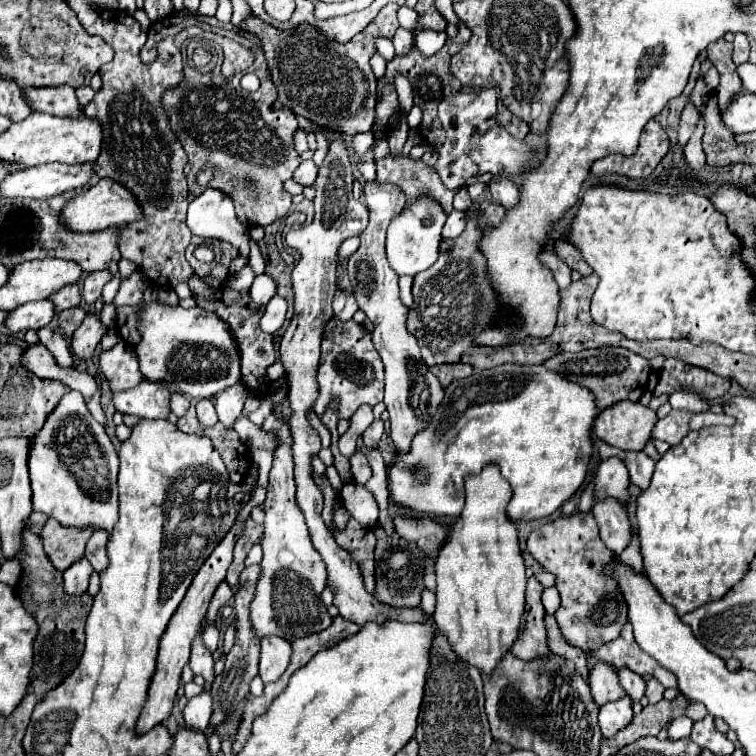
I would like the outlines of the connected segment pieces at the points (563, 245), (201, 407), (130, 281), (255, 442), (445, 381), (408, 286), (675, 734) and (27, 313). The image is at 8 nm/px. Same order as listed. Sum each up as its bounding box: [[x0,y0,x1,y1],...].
[[556,241,594,275],[196,399,218,427],[114,269,146,307],[232,415,276,451],[430,365,474,389],[399,276,413,308],[668,717,692,739],[4,299,54,335]]

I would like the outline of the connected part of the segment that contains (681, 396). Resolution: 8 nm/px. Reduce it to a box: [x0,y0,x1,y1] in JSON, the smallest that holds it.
[670,391,708,413]

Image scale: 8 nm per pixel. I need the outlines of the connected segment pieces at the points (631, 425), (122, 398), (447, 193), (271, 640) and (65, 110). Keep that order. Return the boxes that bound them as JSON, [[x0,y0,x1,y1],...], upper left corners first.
[[594,401,656,451],[114,379,170,419],[376,155,454,211],[260,637,290,683],[26,85,82,117]]

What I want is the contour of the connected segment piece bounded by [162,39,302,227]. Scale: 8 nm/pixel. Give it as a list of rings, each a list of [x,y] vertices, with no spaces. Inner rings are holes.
[[[248,39],[248,48],[253,48],[255,61],[247,72],[259,72],[262,82],[258,93],[248,93],[240,87],[240,77],[226,79],[220,69],[216,73],[198,73],[186,67],[184,81],[170,89],[162,103],[170,115],[170,127],[180,137],[191,164],[187,176],[189,190],[195,197],[201,194],[201,187],[195,183],[199,168],[206,165],[232,167],[242,177],[256,179],[258,203],[264,205],[266,213],[256,217],[256,225],[270,225],[280,217],[288,215],[292,205],[290,193],[284,191],[282,183],[292,177],[294,169],[302,163],[300,153],[294,149],[294,133],[298,129],[298,119],[290,109],[274,109],[276,87],[271,79],[268,64],[261,47]]]

